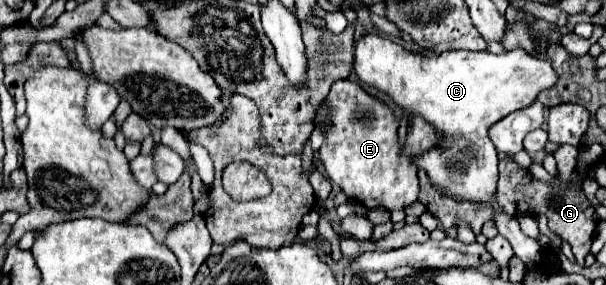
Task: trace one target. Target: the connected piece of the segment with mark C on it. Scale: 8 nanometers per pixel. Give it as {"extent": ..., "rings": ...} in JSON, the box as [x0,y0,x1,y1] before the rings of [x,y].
{"extent":[354,33,556,269],"rings":[[[366,33],[354,47],[354,69],[360,81],[388,93],[404,111],[410,113],[410,117],[422,115],[444,137],[440,139],[440,145],[416,159],[416,165],[426,169],[430,181],[444,193],[452,197],[456,195],[460,201],[490,203],[494,207],[498,233],[510,241],[514,255],[528,269],[542,265],[544,249],[538,241],[520,231],[516,217],[498,209],[498,155],[490,143],[488,127],[512,111],[532,105],[540,91],[554,87],[556,71],[552,65],[520,49],[498,55],[488,51],[446,51],[438,57],[424,57],[410,53],[376,33]]]}

